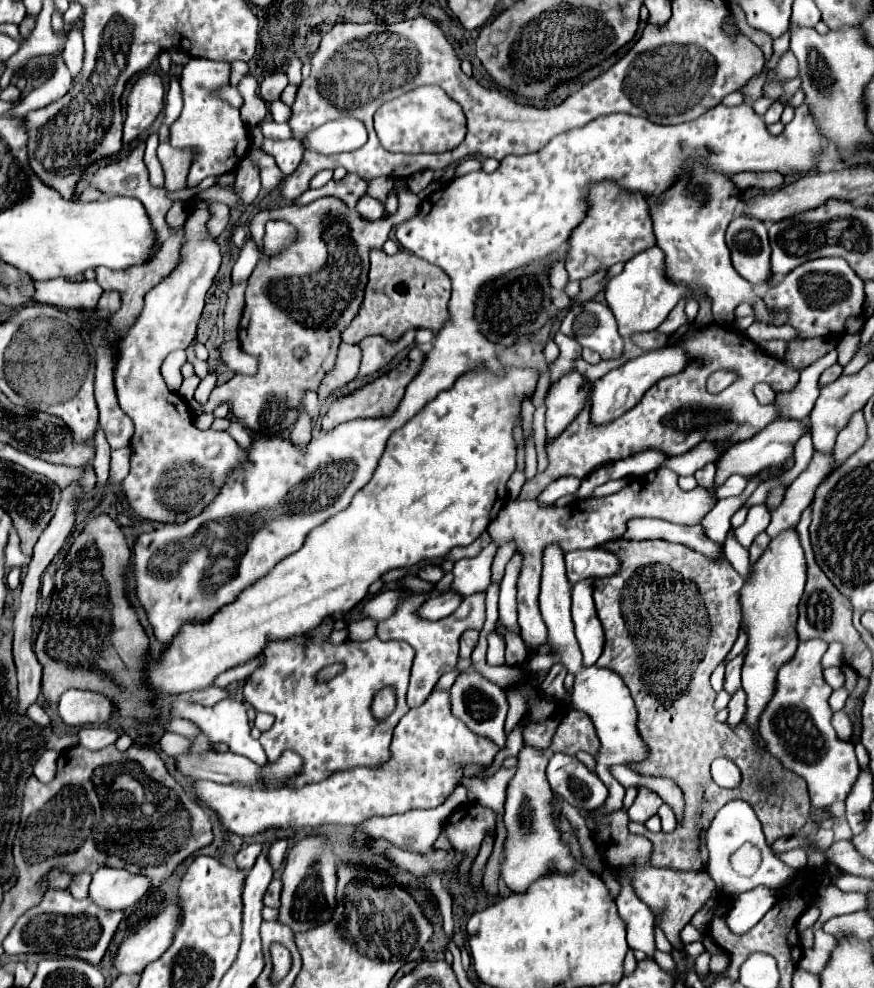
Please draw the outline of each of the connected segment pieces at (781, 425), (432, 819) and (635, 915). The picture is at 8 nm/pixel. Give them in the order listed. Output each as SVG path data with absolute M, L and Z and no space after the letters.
M778 419L772 421L770 425L766 425L758 435L746 439L746 443L734 443L734 447L726 449L718 463L716 463L716 475L714 475L714 485L708 487L706 491L710 491L710 497L716 499L716 489L722 487L722 483L734 475L734 473L744 473L744 477L750 477L766 467L772 465L780 465L786 457L792 455L794 443L800 439L800 435L806 431L806 421L790 421L790 419Z
M458 785L454 789L454 793L440 805L440 807L434 807L434 809L410 809L406 813L400 813L400 815L390 815L390 817L372 817L368 821L364 821L362 825L358 825L364 833L372 835L372 837L378 837L378 839L386 839L388 843L394 843L396 847L402 847L402 851L416 851L420 855L424 855L426 851L430 851L432 843L436 841L436 837L440 835L442 827L446 825L448 817L462 805L468 803L468 791L464 785Z
M622 877L622 891L616 897L616 907L620 917L626 923L626 943L628 943L628 935L630 943L628 947L634 951L644 951L646 957L652 957L656 947L654 947L654 915L648 909L646 903L642 903L634 889L630 887L630 883Z

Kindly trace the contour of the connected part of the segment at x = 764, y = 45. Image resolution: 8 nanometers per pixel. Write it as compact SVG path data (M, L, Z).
M734 3L732 5L732 9L734 9L734 13L736 13L736 19L738 19L738 25L740 25L740 29L744 31L744 35L746 37L750 37L752 39L752 43L756 43L758 47L760 47L760 51L764 51L764 59L766 61L770 61L770 57L772 57L772 41L774 39L770 39L764 31L758 31L758 29L754 29L754 27L750 27L748 23L746 23L746 19L744 19L744 13L740 11L740 7Z

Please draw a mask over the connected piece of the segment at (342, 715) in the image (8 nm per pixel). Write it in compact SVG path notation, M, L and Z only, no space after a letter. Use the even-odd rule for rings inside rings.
M330 616L322 623L324 625L322 629L316 627L306 637L270 643L264 649L264 657L266 657L264 665L258 671L254 671L244 685L244 701L250 703L256 711L270 713L276 717L274 725L260 735L260 743L266 751L268 763L278 761L284 751L298 751L298 755L302 755L302 775L298 775L294 783L288 783L288 787L304 787L306 783L318 783L334 771L362 767L362 765L374 767L378 763L384 763L390 755L388 747L390 747L392 731L396 723L408 713L406 687L408 687L410 667L414 659L414 649L408 643L380 641L378 637L372 637L368 641L344 641L340 645L326 645L324 641L328 639L330 631L334 630L334 622L335 620ZM312 651L318 655L316 659L312 659ZM332 663L344 663L346 669L342 671L342 675L336 675L326 683L316 683L314 675L324 665L332 665ZM384 685L392 685L396 689L396 709L388 719L376 721L370 715L370 701L372 701L372 695Z

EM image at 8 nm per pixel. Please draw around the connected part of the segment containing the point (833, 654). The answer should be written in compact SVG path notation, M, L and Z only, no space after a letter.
M830 643L826 649L826 655L822 657L822 665L842 665L842 645L840 643Z

